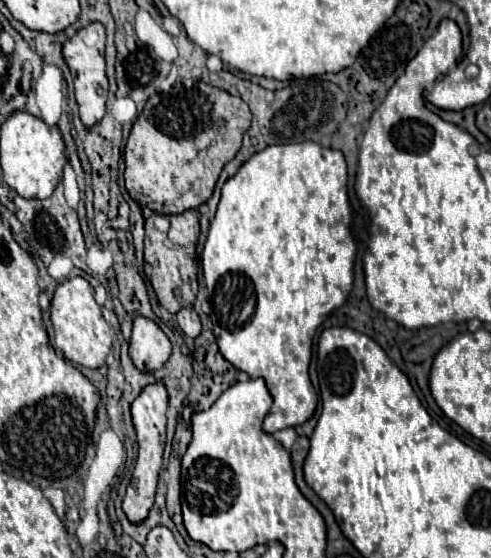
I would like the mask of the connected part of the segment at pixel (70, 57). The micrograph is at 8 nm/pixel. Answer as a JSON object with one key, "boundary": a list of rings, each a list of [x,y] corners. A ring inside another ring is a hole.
{"boundary":[[[101,22],[87,24],[63,44],[63,58],[71,70],[79,114],[87,128],[91,128],[91,124],[95,124],[95,120],[101,120],[105,114],[107,76],[105,76],[105,56],[103,54],[105,54],[105,26]]]}

